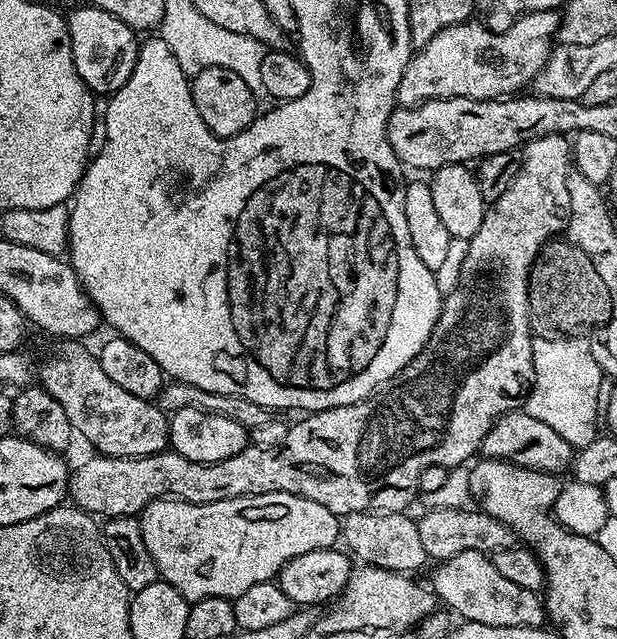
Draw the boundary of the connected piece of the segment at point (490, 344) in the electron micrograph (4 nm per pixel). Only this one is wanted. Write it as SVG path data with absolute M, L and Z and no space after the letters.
M541 136L540 138L536 138L535 140L530 141L529 144L525 145L525 147L521 149L520 155L522 157L522 165L516 174L516 178L512 182L512 186L508 186L508 190L504 190L504 194L500 194L500 198L493 200L489 207L487 207L486 213L484 214L484 222L480 222L480 230L476 230L476 234L467 243L466 257L464 258L463 266L460 269L458 288L444 296L442 308L438 312L438 321L432 330L432 334L428 338L428 342L423 346L422 352L420 354L416 354L416 358L412 358L412 362L408 362L408 366L404 366L404 370L400 370L385 386L379 387L371 396L367 399L361 400L358 404L349 404L348 406L340 406L339 408L329 408L323 412L311 412L303 415L301 417L303 420L300 421L299 424L296 424L296 422L290 424L288 435L284 438L284 442L280 442L280 446L264 446L263 448L247 446L244 450L240 450L240 454L232 454L232 458L224 458L224 462L212 462L211 464L205 464L204 462L192 462L188 458L184 458L172 450L157 452L151 456L137 456L137 458L116 458L115 456L99 456L97 454L91 455L91 460L84 461L78 469L75 467L70 473L68 496L72 501L73 507L83 508L85 512L91 513L98 518L109 518L111 516L137 517L139 513L141 513L142 509L148 507L153 500L165 500L169 498L172 500L192 502L193 504L207 504L208 502L220 502L221 500L227 500L228 498L240 498L241 496L255 496L256 494L283 492L284 494L296 494L297 496L303 496L312 502L320 502L320 506L328 506L328 510L332 510L332 514L336 514L340 518L347 516L348 514L356 514L357 512L406 512L407 509L409 509L409 504L414 500L414 495L419 495L418 479L420 478L420 474L422 474L423 470L427 469L428 466L442 466L451 470L458 465L465 465L467 461L469 461L469 456L472 455L473 452L477 453L479 449L481 449L482 443L484 442L484 434L488 434L490 427L494 425L494 423L504 414L508 414L509 412L523 407L524 401L531 392L532 385L534 383L533 342L535 337L532 335L532 321L530 319L530 271L534 269L536 258L540 253L542 253L542 247L550 243L551 240L555 239L555 237L565 229L566 220L570 216L570 211L568 210L568 174L572 171L572 144L566 136Z

